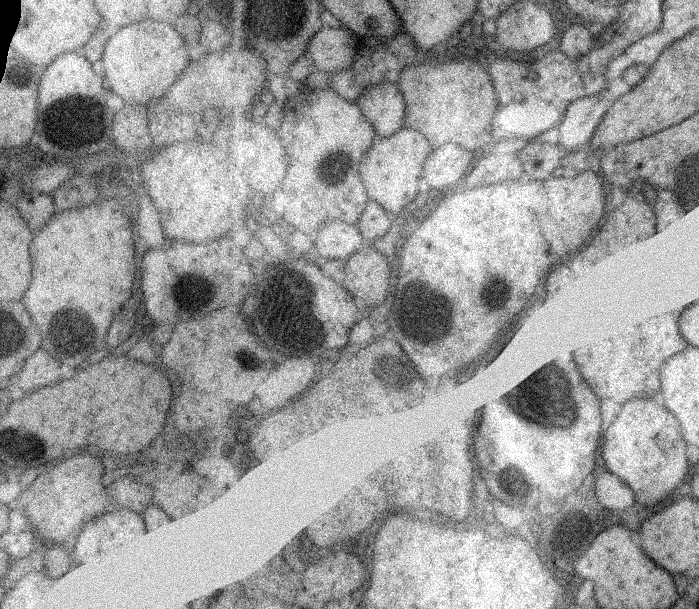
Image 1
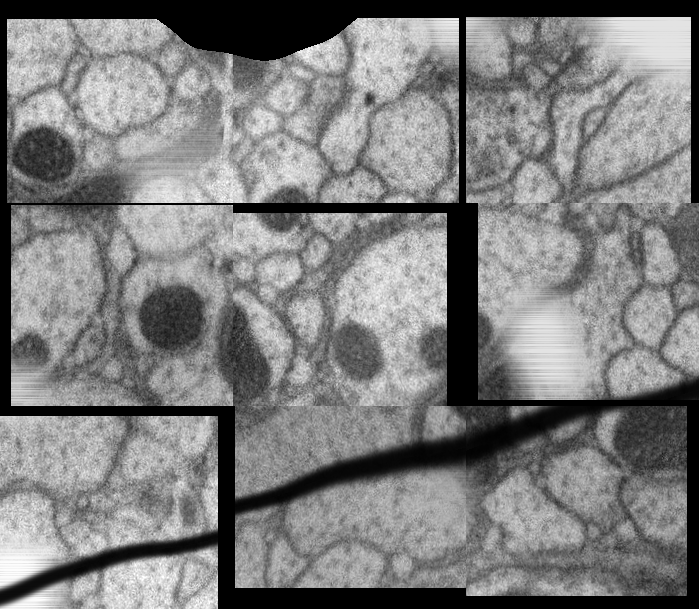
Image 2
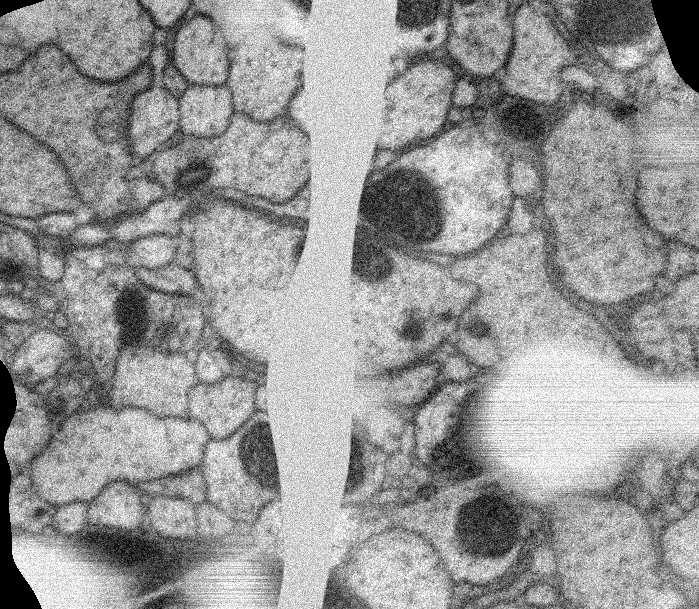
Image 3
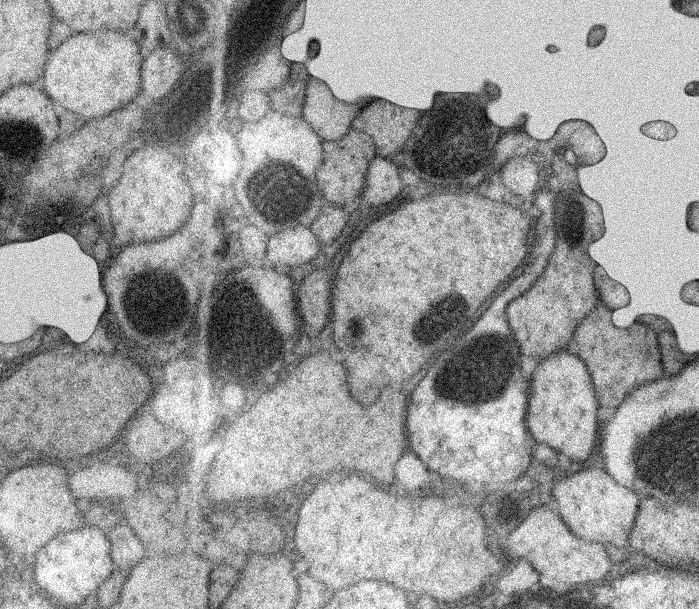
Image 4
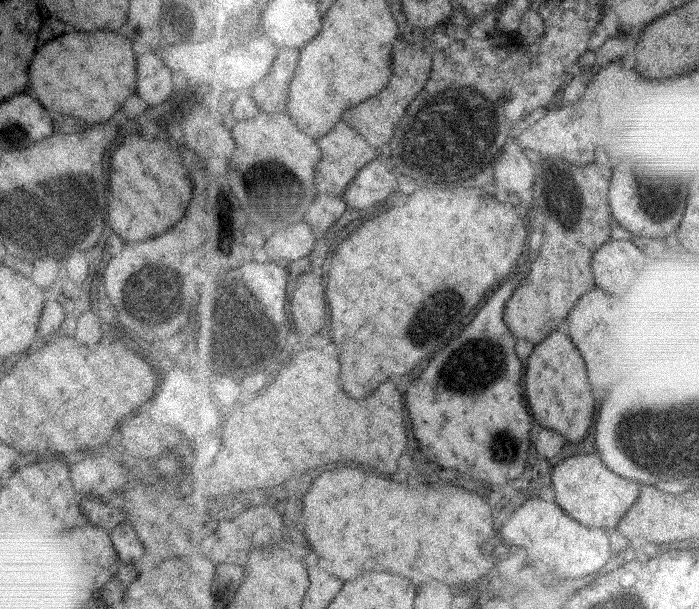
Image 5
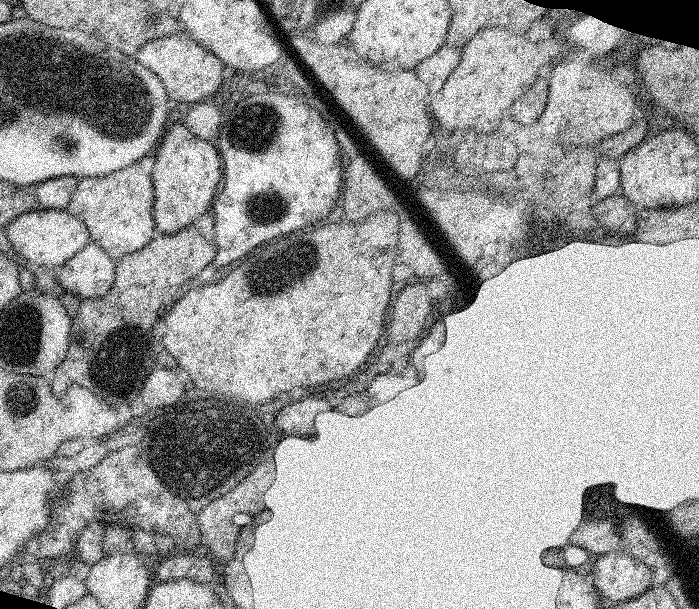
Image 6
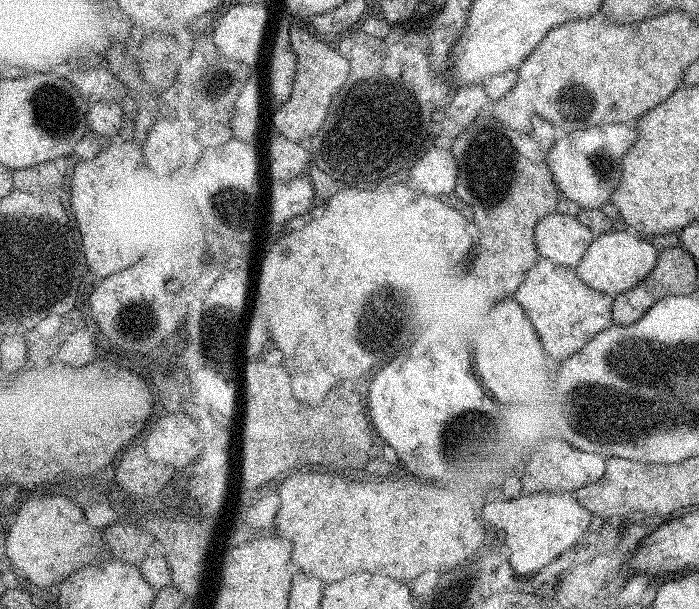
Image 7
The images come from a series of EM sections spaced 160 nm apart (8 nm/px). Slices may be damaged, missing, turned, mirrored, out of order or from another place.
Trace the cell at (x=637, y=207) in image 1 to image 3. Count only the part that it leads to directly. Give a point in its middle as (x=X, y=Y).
(x=268, y=158)

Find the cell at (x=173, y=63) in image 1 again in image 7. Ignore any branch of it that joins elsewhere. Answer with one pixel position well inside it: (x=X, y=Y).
(x=21, y=122)

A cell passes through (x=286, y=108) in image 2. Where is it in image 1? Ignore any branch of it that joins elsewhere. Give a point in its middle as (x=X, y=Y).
(x=334, y=48)

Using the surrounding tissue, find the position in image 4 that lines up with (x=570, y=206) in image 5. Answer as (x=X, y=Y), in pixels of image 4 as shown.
(x=570, y=212)

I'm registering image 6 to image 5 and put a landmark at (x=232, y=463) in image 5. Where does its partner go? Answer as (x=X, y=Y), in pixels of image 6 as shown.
(x=478, y=221)

